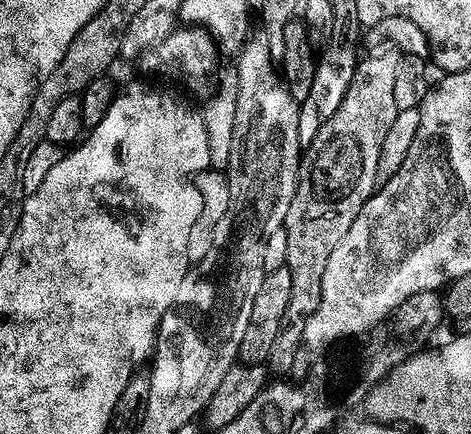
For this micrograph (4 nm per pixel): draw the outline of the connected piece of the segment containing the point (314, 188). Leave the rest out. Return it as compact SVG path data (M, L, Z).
M392 50L381 51L385 52L379 53L378 56L369 56L366 60L365 57L358 59L355 78L351 78L351 86L347 86L347 94L343 94L343 102L339 102L339 110L335 110L335 114L331 114L331 118L327 118L323 130L319 130L319 134L315 134L315 138L304 149L301 157L301 172L297 176L295 198L291 202L291 210L287 210L287 218L285 219L285 227L283 229L287 234L285 267L291 270L291 302L287 302L287 310L281 319L281 333L275 338L273 352L267 361L268 367L272 371L274 368L277 372L287 372L287 374L293 372L293 363L297 357L297 351L301 348L303 329L307 326L307 322L310 321L311 314L315 314L315 310L319 310L319 298L323 294L323 270L327 267L327 261L330 260L335 246L339 246L339 242L343 242L343 234L347 234L347 230L351 230L351 222L355 222L355 218L359 214L361 207L368 202L369 197L373 195L375 189L378 187L377 171L379 170L379 154L383 151L383 138L387 138L387 130L391 130L391 122L395 122L395 114L397 113L397 107L395 106L395 73L402 58L402 53Z

